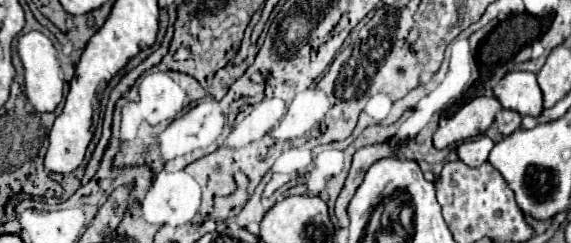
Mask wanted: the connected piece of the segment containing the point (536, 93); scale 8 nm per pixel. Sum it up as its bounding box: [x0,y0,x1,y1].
[494,71,544,117]

